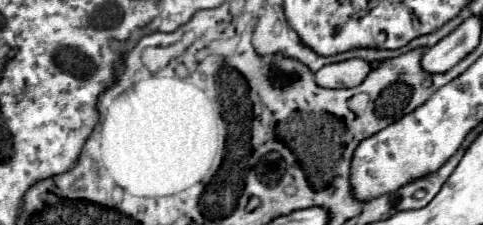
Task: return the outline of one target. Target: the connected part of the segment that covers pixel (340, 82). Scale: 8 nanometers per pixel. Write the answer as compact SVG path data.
M353 58L339 64L323 66L315 72L315 82L321 88L353 88L355 84L361 84L367 76L371 66L365 60Z

